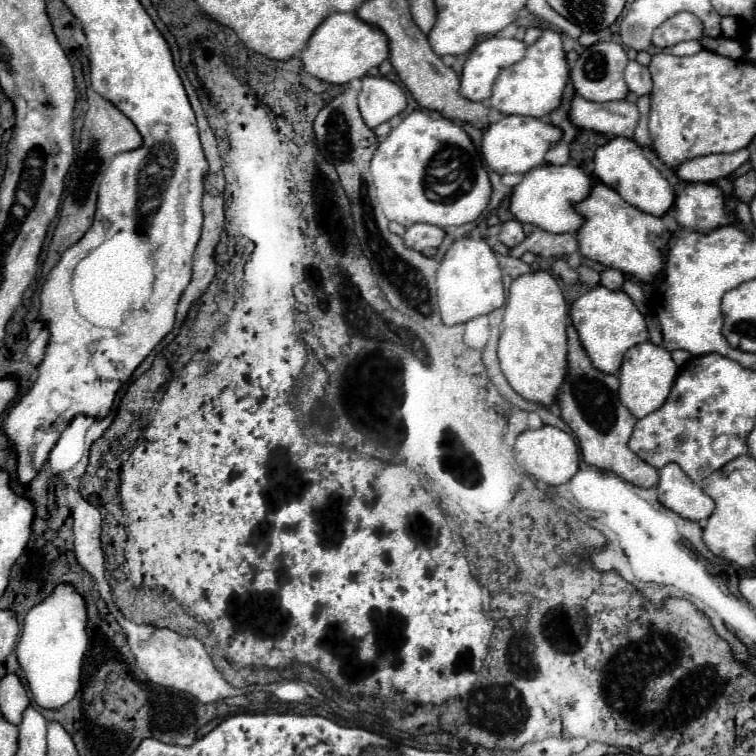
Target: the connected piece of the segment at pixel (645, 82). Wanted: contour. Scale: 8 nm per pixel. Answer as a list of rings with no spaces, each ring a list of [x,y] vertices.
[[[631,60],[625,68],[625,82],[629,86],[629,90],[637,96],[645,96],[651,92],[651,76],[649,76],[649,70],[641,64],[637,64],[635,60]]]

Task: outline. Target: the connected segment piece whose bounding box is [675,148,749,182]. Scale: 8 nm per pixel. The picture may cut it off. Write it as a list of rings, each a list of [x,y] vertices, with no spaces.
[[[745,148],[731,154],[709,154],[709,156],[687,160],[685,164],[679,166],[675,174],[685,182],[713,182],[729,176],[747,160],[749,160],[749,152]]]

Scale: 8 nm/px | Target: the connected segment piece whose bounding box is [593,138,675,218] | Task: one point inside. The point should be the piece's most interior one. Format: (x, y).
(621, 164)

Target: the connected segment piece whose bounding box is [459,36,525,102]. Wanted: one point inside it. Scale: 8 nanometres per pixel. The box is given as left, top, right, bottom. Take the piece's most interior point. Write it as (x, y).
(488, 57)

